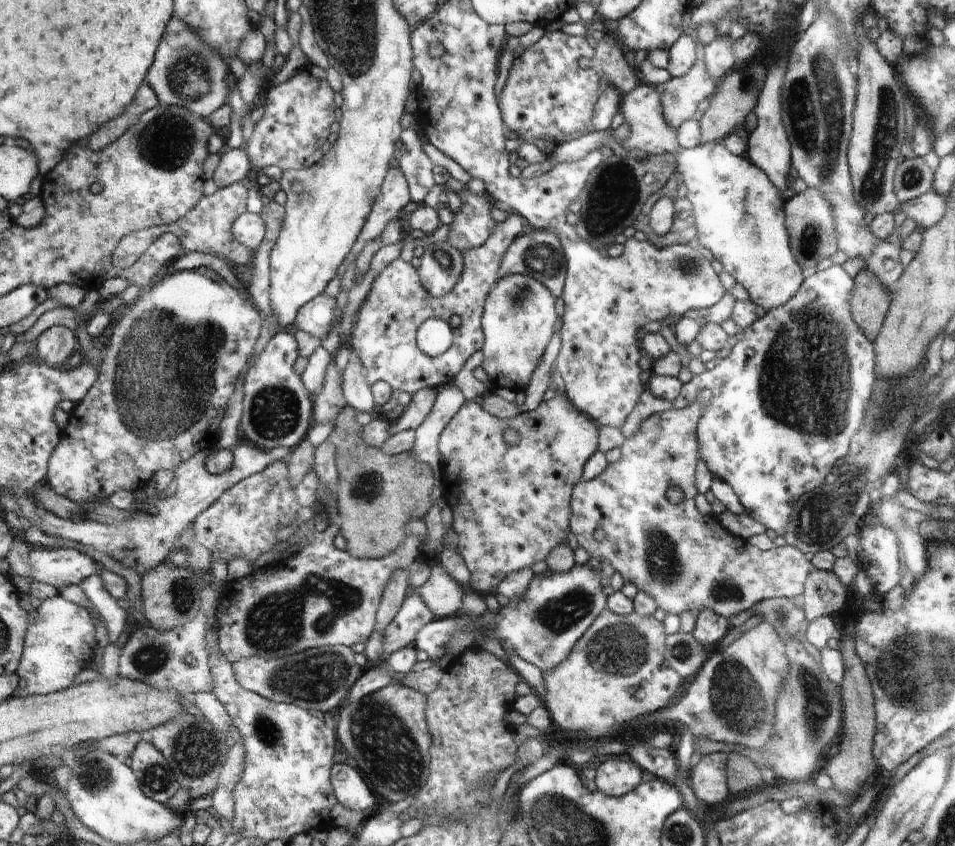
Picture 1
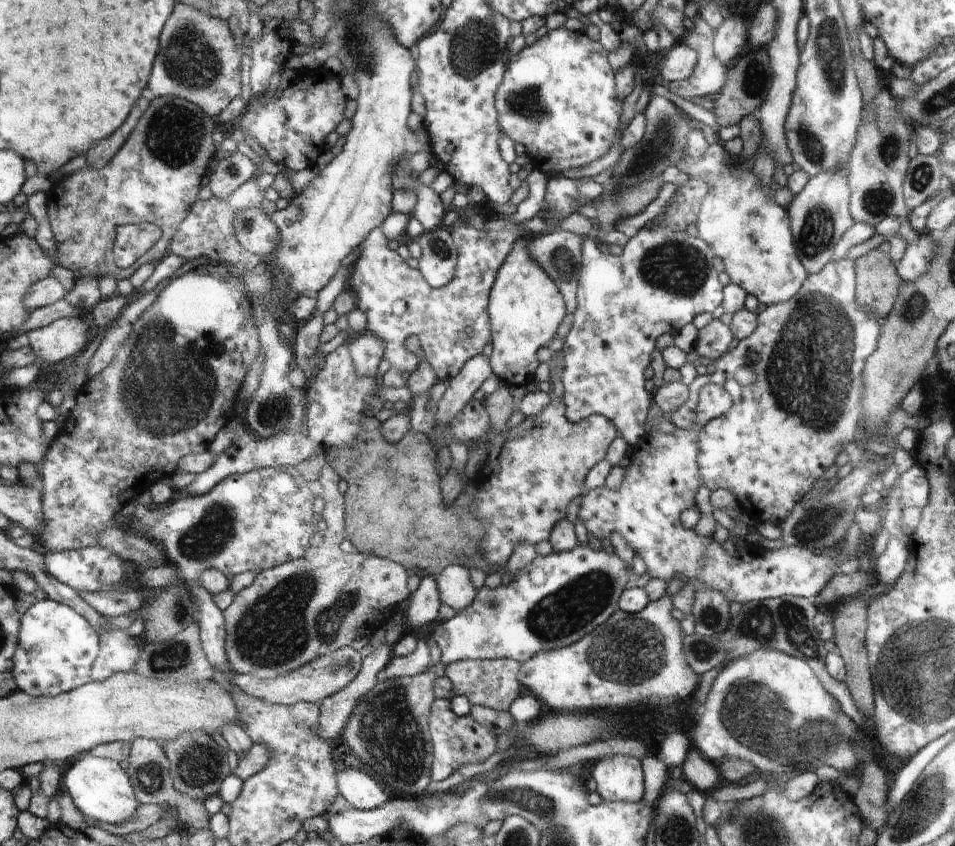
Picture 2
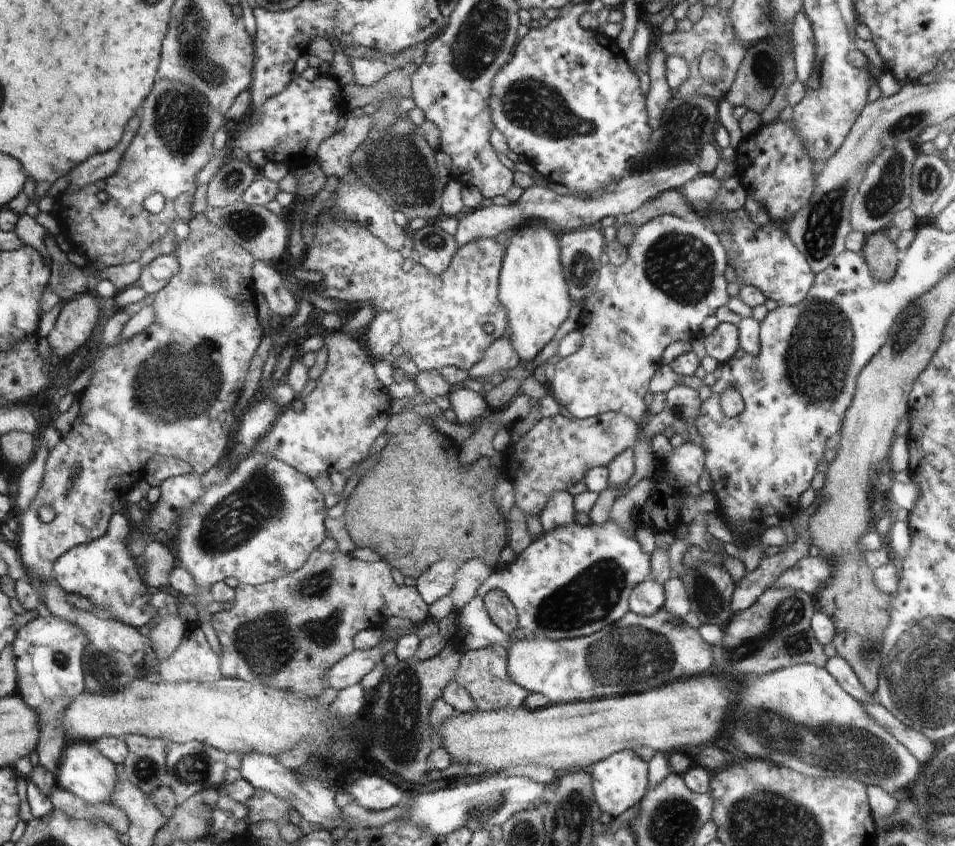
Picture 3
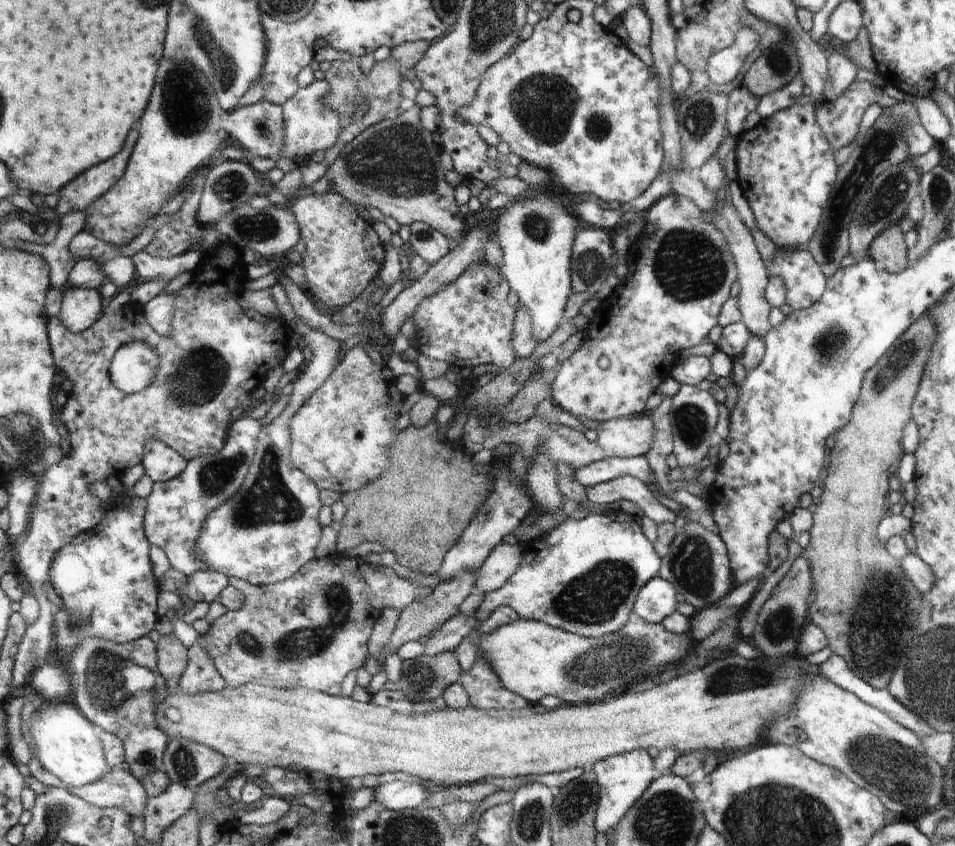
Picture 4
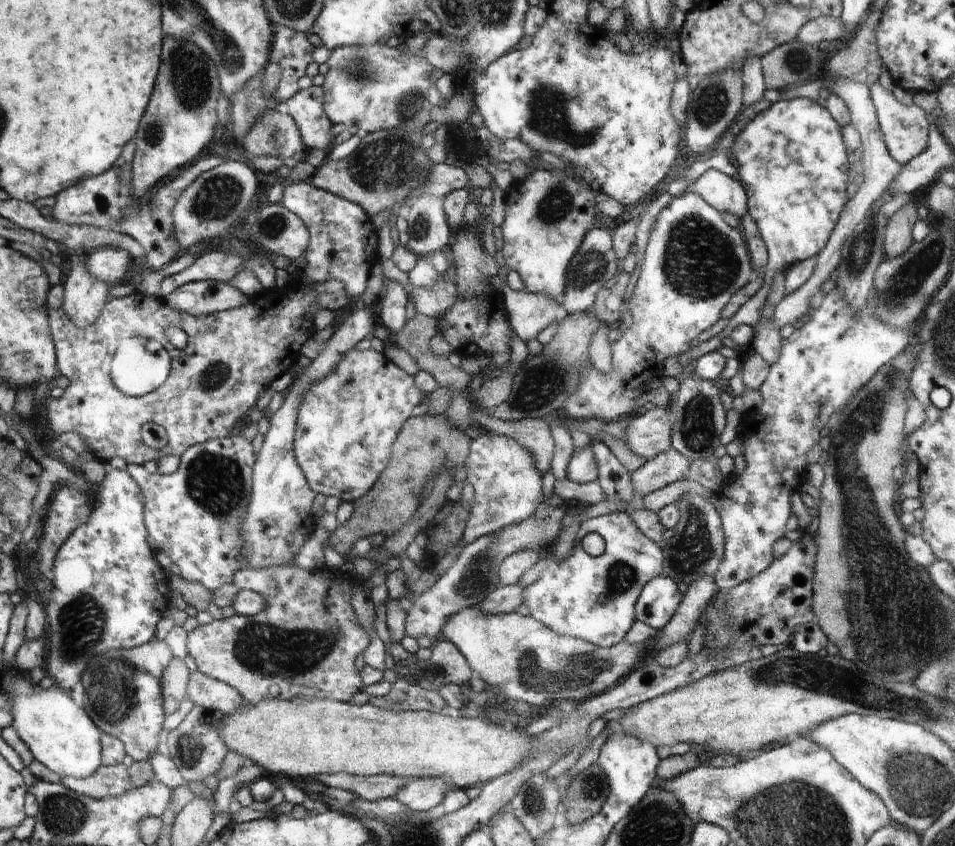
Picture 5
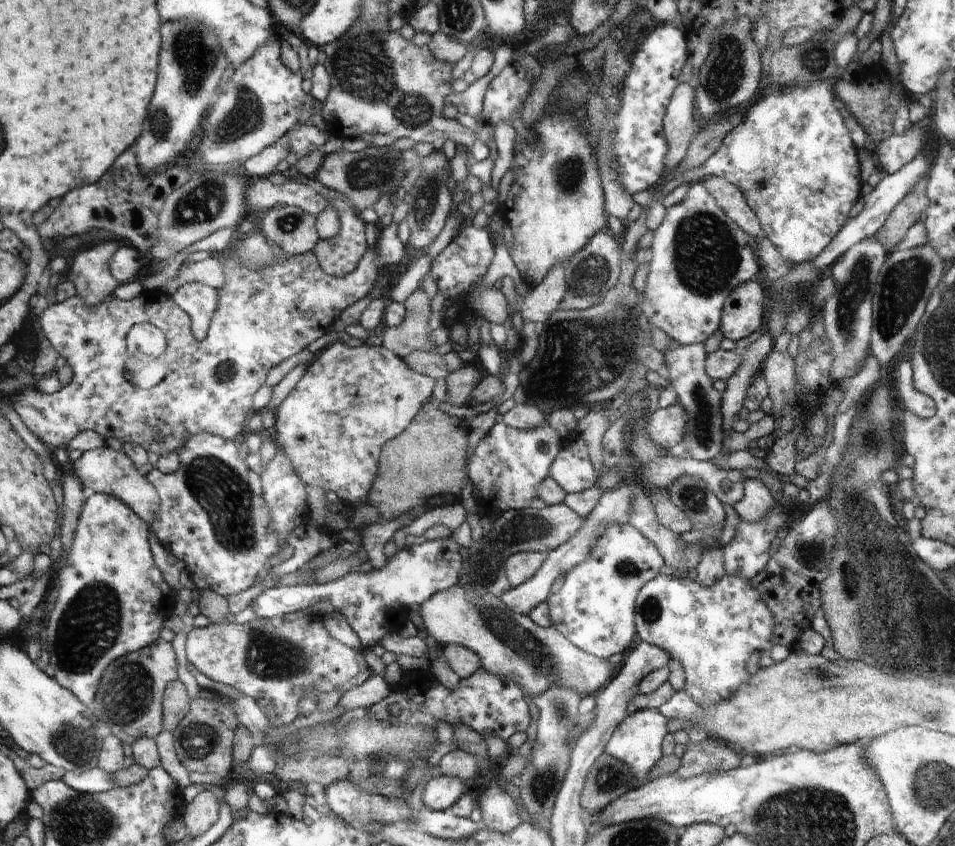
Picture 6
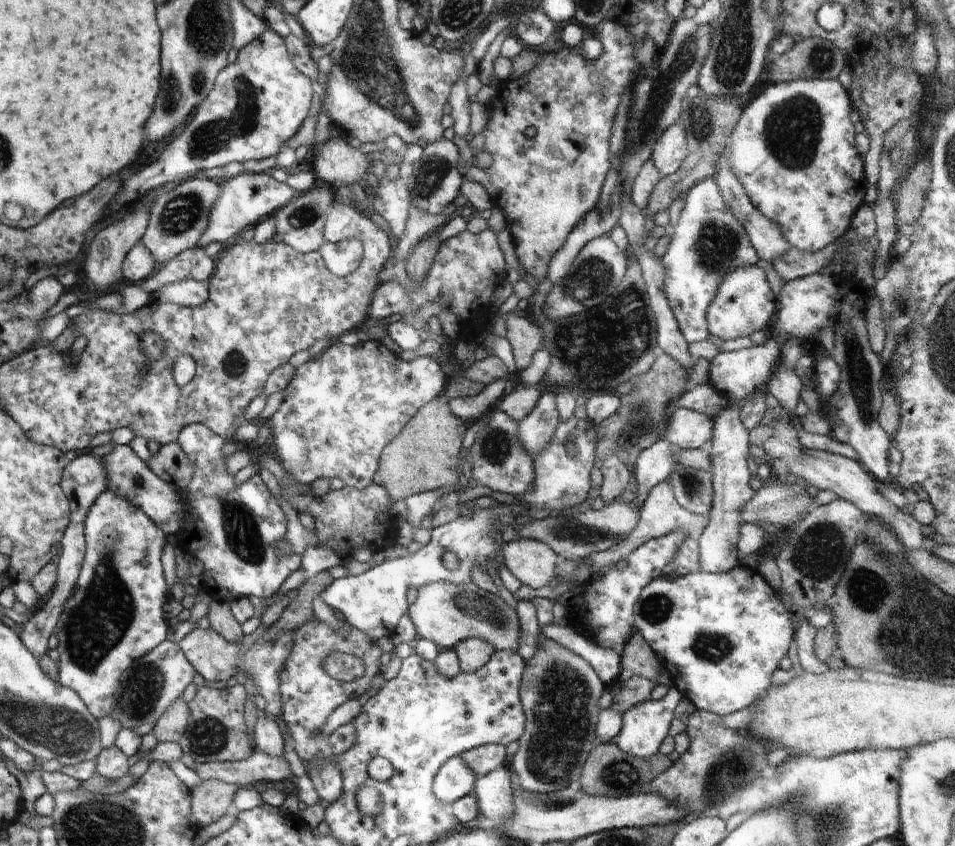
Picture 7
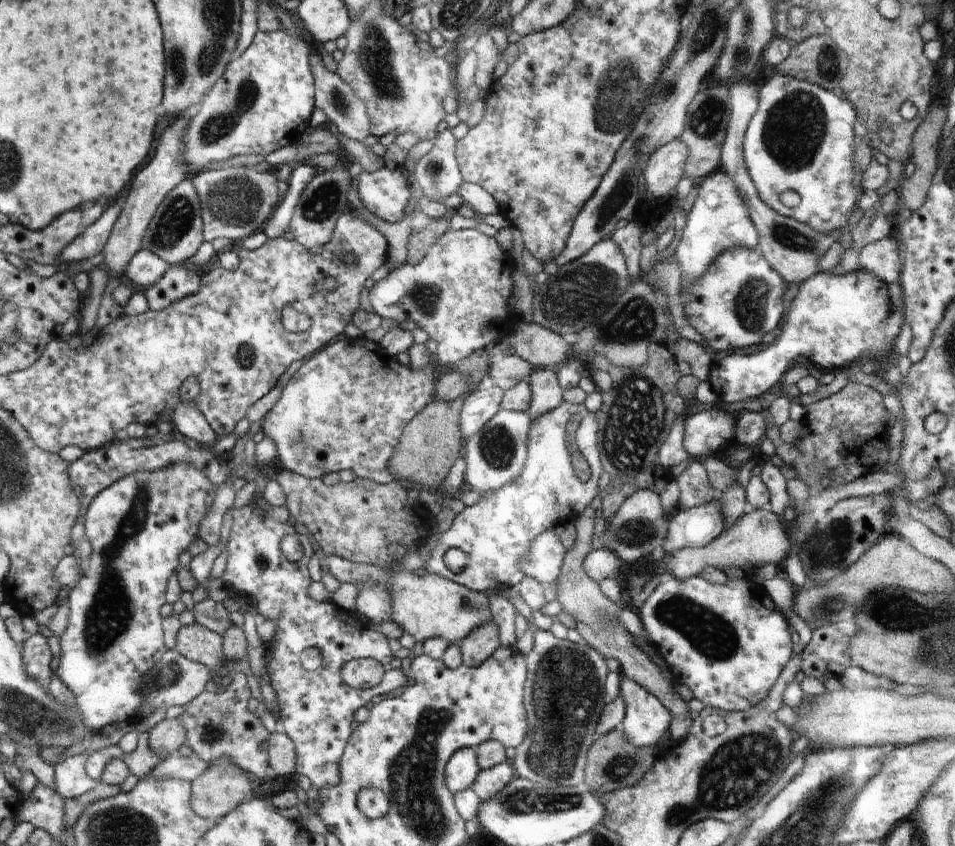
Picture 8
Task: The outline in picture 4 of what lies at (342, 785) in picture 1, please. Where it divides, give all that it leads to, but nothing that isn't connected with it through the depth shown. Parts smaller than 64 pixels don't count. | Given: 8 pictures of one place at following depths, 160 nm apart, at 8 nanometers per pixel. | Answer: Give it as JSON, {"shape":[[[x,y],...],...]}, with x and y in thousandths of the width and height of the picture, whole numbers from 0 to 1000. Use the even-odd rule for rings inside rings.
{"shape":[[[414,922],[406,927],[398,927],[392,933],[392,947],[402,953],[404,957],[419,959],[420,956],[436,956],[440,950],[444,950],[450,941],[451,934],[434,924],[420,924]]]}

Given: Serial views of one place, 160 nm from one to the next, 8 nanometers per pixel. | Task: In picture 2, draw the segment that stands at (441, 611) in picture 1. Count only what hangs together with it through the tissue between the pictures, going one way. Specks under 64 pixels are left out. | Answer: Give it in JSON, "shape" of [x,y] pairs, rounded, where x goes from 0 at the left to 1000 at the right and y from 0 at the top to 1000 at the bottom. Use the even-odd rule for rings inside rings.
{"shape":[[[473,668],[457,682],[462,714],[485,722],[495,713],[499,699],[494,690],[490,670]]]}

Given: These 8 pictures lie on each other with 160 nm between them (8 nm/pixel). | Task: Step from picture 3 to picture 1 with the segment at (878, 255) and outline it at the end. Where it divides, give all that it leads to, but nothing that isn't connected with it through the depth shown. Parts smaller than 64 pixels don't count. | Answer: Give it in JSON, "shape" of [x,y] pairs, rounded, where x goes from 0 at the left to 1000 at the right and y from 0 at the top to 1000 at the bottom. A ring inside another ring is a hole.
{"shape":[[[907,318],[898,322],[893,330],[891,371],[894,382],[907,400],[915,404],[921,394],[933,359],[933,348],[924,340]]]}

